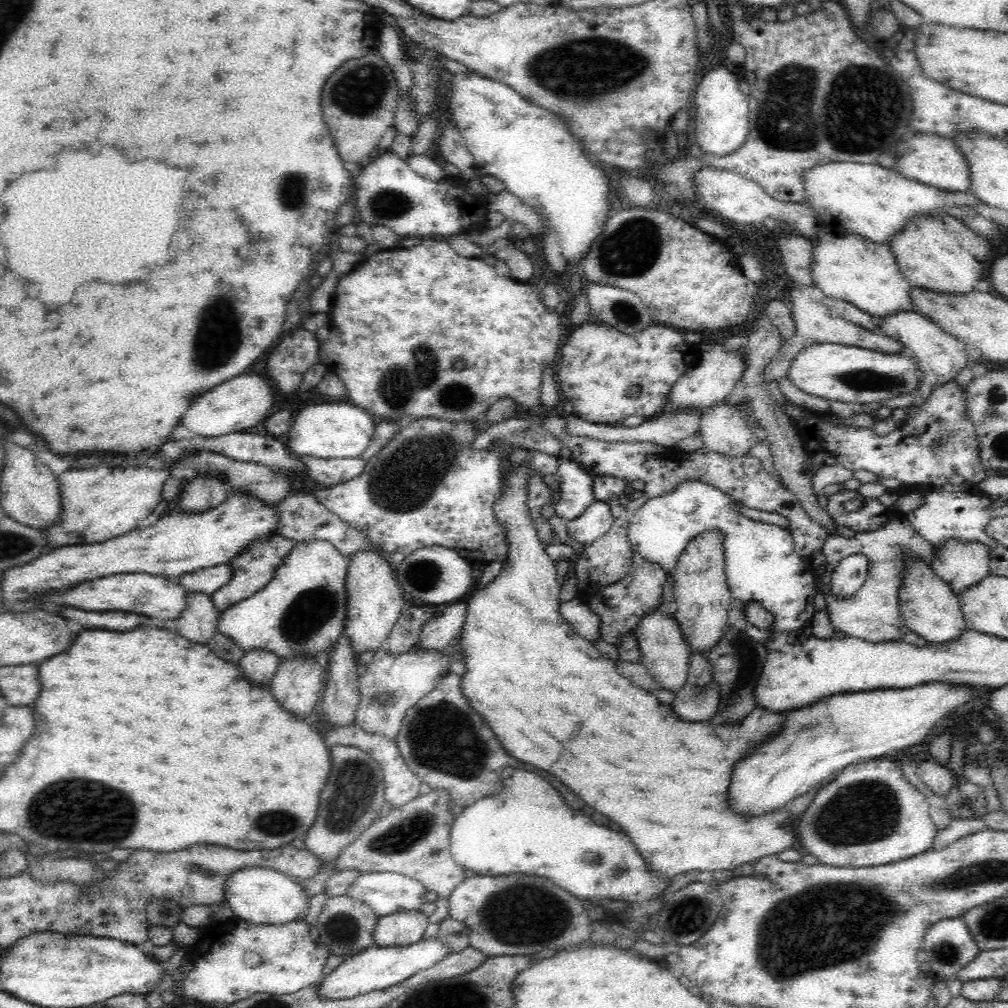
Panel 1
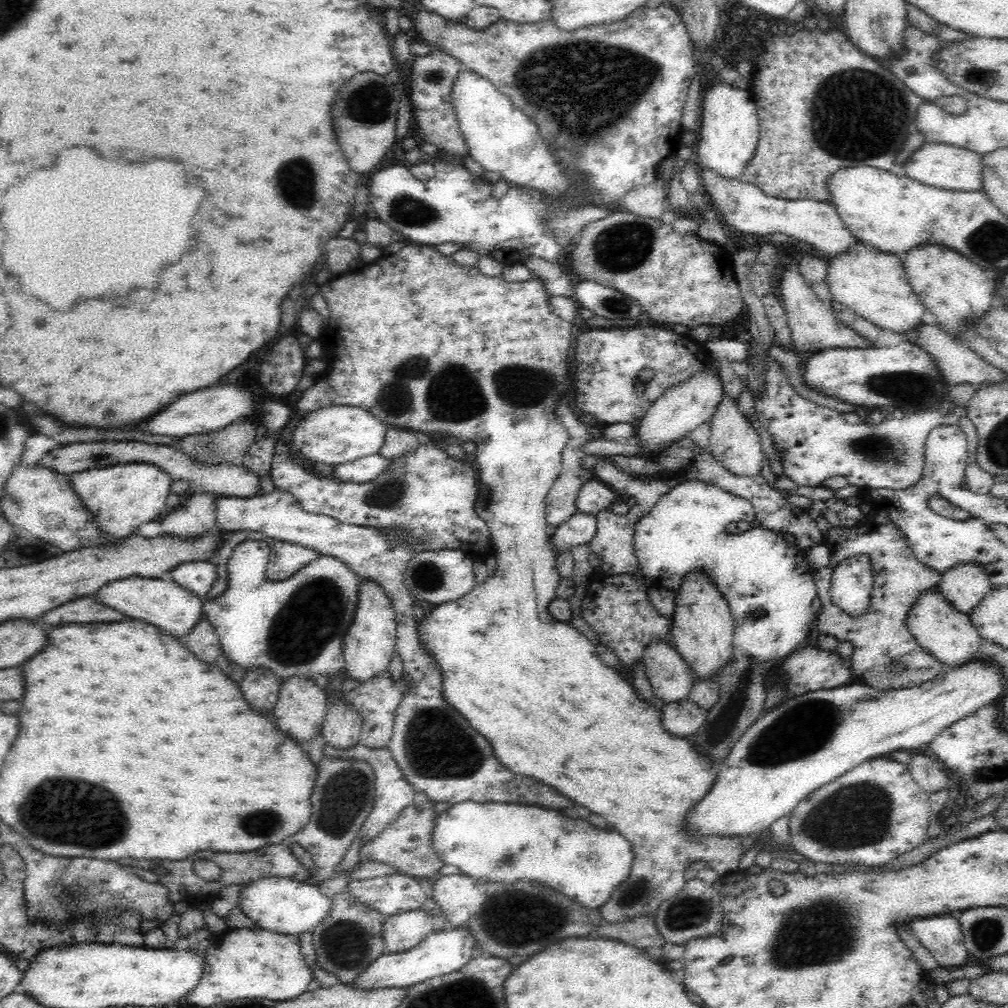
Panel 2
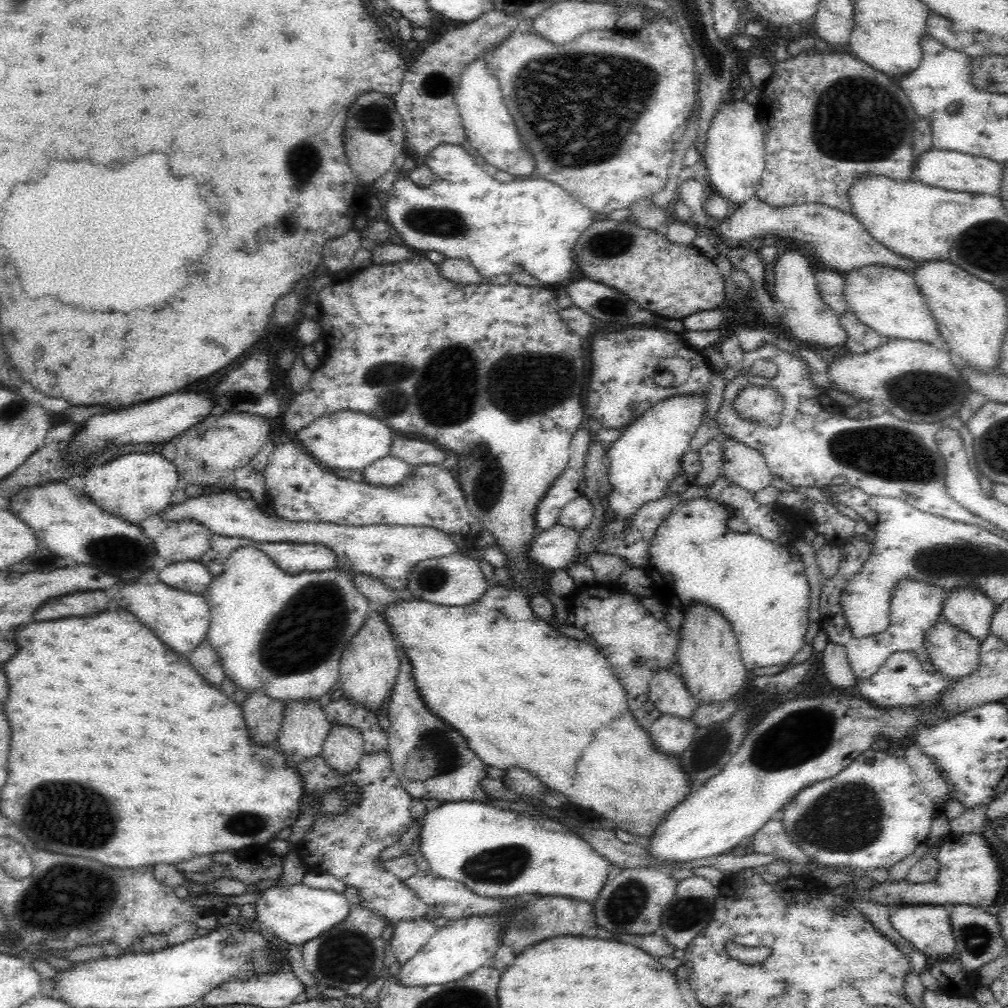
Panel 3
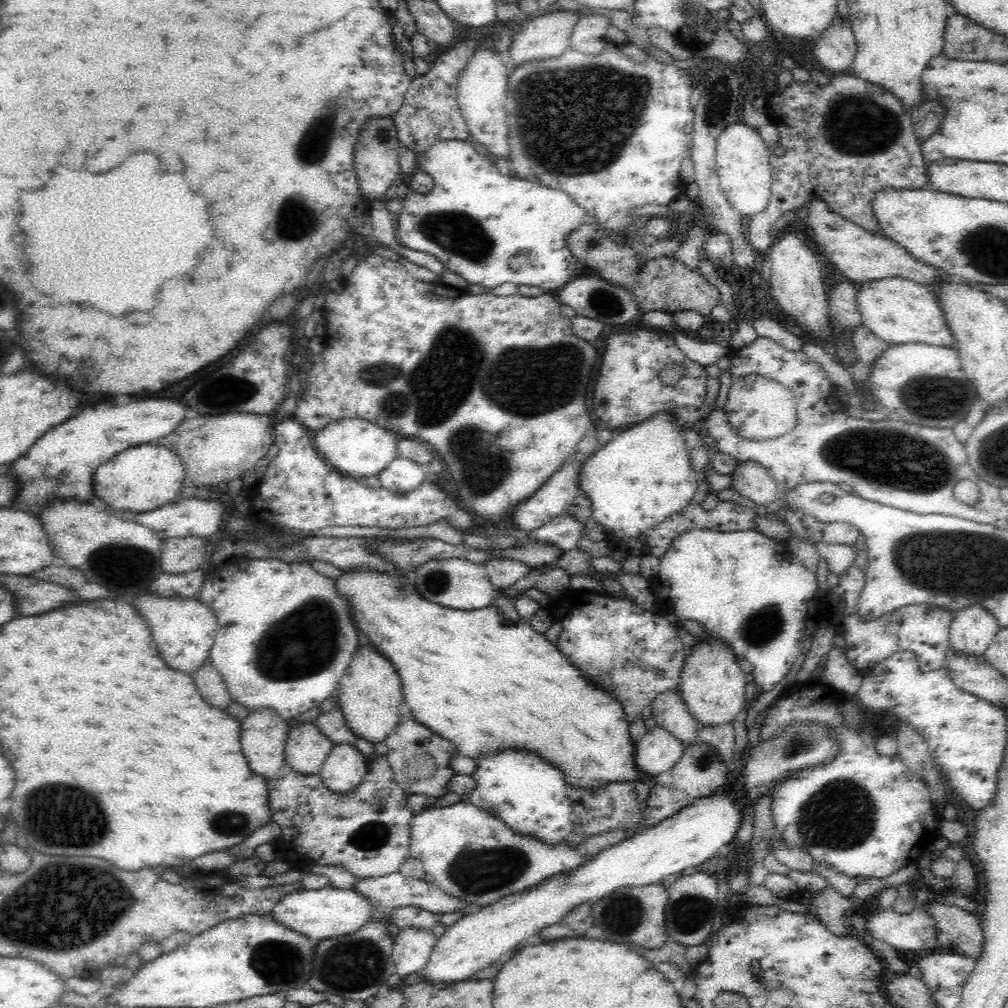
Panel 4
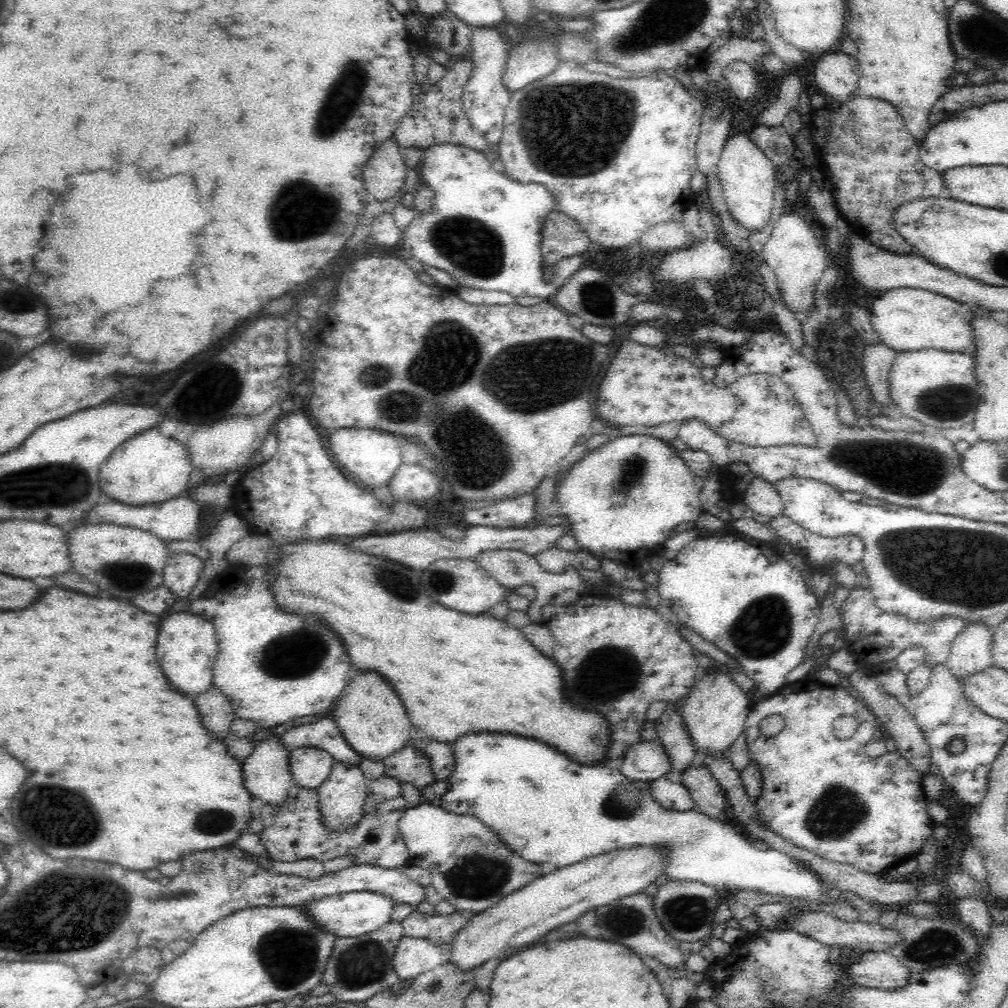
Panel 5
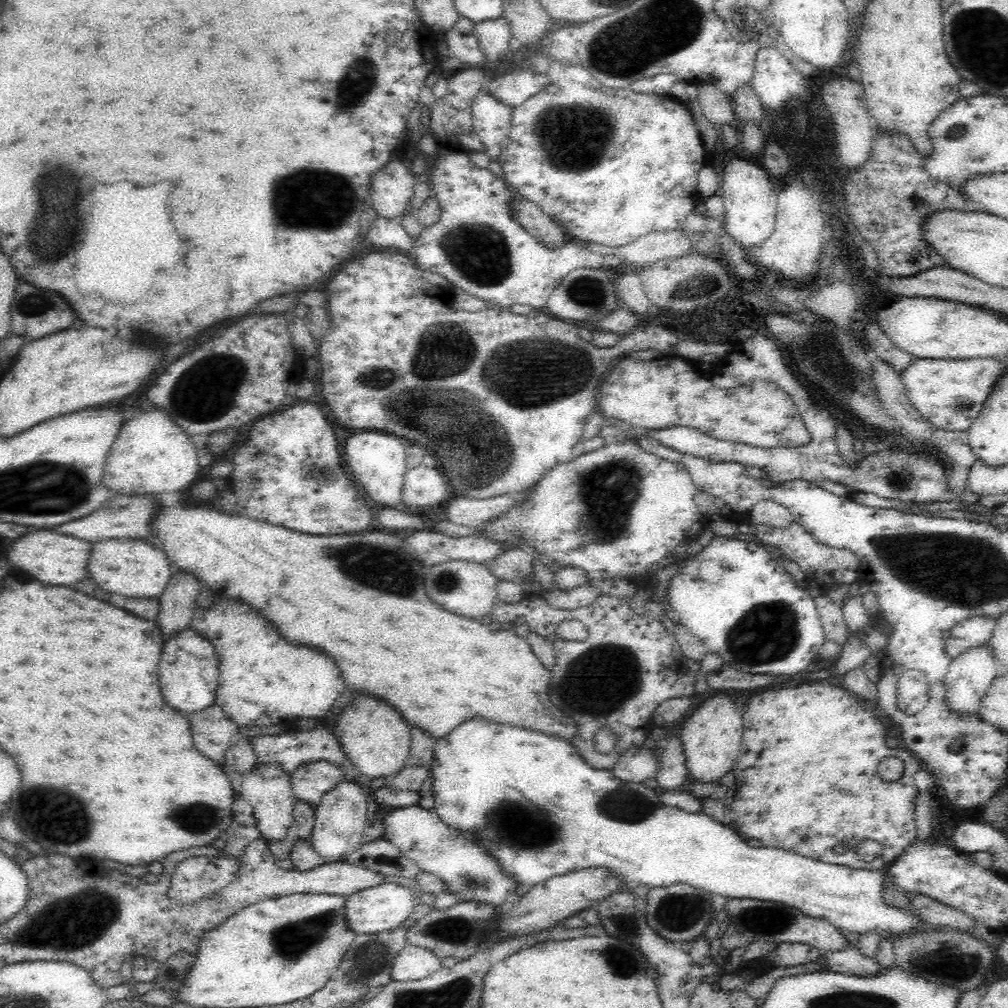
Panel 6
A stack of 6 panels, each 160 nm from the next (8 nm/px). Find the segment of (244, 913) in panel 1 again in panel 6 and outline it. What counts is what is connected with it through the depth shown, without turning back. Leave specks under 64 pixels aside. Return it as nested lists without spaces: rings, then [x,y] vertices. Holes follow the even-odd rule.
[[[387,879],[378,886],[365,888],[351,894],[345,904],[347,926],[357,934],[378,934],[401,927],[404,920],[414,912],[414,884],[397,879]]]

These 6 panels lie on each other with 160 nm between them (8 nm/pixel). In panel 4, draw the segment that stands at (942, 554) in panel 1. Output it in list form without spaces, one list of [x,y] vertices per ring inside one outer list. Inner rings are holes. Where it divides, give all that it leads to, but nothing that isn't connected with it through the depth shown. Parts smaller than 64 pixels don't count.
[[[974,604],[953,613],[950,626],[949,648],[955,654],[984,656],[996,634],[1001,630],[993,614]]]

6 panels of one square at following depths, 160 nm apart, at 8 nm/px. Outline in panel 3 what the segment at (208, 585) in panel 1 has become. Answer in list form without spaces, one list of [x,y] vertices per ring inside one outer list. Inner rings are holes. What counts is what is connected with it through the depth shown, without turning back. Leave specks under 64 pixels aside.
[[[201,560],[167,564],[158,577],[160,582],[176,590],[200,595],[212,582],[212,575]]]

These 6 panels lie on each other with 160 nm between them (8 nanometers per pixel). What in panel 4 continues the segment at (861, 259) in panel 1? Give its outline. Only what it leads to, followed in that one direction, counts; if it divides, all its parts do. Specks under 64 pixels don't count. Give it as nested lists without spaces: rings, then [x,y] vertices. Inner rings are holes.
[[[898,277],[866,281],[857,290],[857,303],[863,324],[889,345],[924,343],[952,347],[955,343],[937,293],[930,285]]]

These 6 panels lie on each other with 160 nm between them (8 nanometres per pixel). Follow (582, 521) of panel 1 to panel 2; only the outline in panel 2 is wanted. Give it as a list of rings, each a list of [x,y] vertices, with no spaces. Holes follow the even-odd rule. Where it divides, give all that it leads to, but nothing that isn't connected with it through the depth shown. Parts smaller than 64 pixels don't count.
[[[574,513],[566,522],[550,529],[552,551],[554,551],[554,555],[558,556],[572,546],[589,543],[595,534],[595,515]]]

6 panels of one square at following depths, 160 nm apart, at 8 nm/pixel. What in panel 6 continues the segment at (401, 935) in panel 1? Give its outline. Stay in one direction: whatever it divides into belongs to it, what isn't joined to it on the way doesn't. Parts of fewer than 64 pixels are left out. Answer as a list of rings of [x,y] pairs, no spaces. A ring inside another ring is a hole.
[[[407,944],[400,949],[392,963],[392,981],[408,982],[426,978],[441,969],[440,962],[432,951]]]

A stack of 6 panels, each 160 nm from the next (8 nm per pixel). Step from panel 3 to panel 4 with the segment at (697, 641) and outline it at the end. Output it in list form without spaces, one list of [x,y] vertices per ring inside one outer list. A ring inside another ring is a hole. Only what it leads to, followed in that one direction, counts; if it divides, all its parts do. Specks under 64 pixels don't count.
[[[710,637],[707,641],[698,640],[692,652],[688,653],[678,691],[688,711],[702,728],[718,728],[726,724],[733,726],[738,715],[751,703],[744,697],[747,682],[736,657],[724,641],[714,637]]]

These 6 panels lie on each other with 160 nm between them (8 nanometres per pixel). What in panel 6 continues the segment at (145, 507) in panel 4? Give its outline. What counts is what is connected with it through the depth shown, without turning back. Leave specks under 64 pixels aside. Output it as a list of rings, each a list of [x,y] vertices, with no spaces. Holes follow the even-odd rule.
[[[138,410],[130,420],[122,420],[120,424],[120,436],[112,444],[103,466],[104,486],[110,488],[113,495],[170,498],[183,494],[201,470],[198,446],[195,440],[188,440],[188,436],[178,430],[176,422],[172,422],[164,410]]]

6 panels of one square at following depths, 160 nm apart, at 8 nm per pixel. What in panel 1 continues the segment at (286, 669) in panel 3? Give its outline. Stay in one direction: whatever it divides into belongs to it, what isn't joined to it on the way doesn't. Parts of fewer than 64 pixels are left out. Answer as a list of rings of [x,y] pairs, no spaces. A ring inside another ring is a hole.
[[[317,540],[296,543],[262,590],[219,612],[218,632],[232,639],[244,654],[252,650],[267,650],[276,654],[282,662],[292,658],[315,658],[319,653],[330,656],[333,646],[343,634],[347,620],[348,592],[345,582],[348,563],[349,560],[330,542]]]

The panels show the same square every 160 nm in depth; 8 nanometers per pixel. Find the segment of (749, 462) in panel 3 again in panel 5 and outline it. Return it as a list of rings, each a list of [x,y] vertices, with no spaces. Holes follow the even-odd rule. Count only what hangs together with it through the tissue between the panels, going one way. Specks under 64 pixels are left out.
[[[760,477],[754,478],[747,486],[742,501],[754,511],[756,517],[765,521],[785,514],[784,503],[776,487]]]

